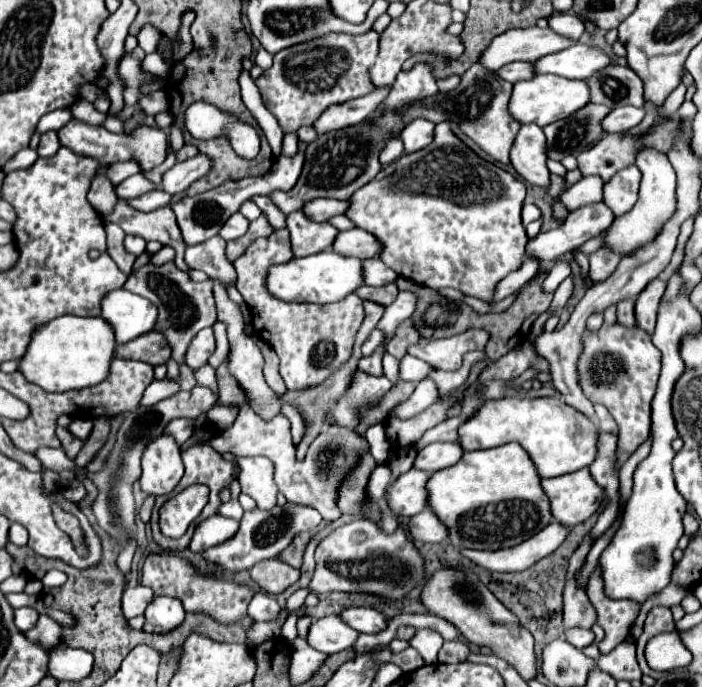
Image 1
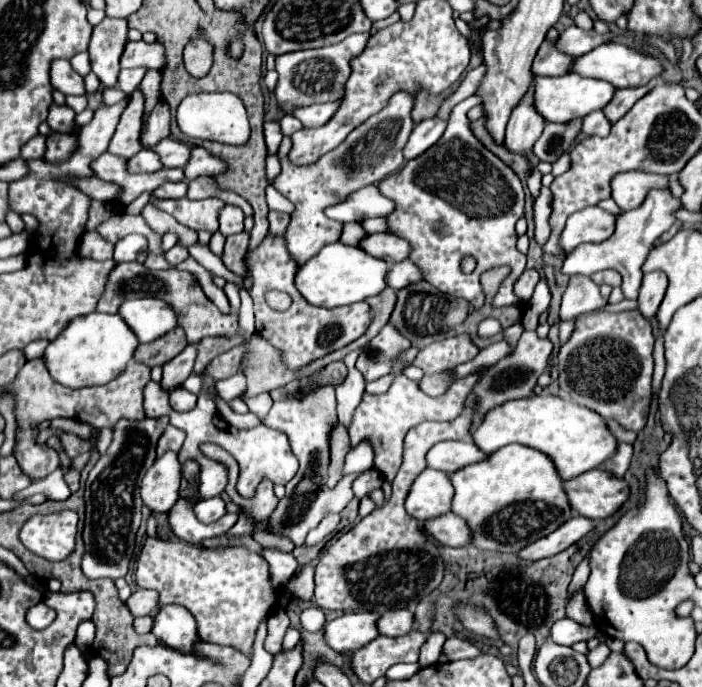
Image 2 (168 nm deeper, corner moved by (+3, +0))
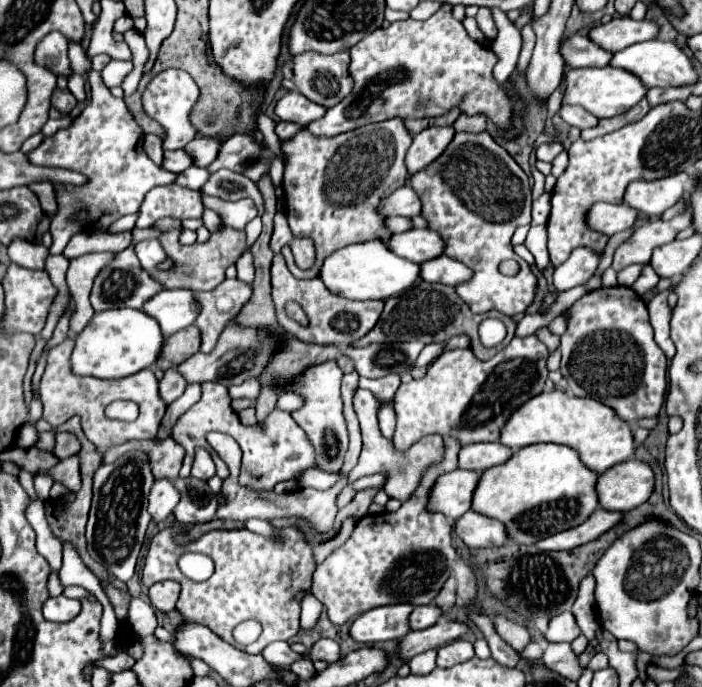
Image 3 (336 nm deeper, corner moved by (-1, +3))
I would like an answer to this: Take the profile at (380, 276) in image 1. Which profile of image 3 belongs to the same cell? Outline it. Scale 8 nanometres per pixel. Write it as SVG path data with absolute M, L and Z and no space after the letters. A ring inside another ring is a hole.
M447 255L425 261L421 265L421 279L429 281L429 283L443 283L443 285L455 287L455 285L467 283L471 277L473 277L473 271L467 265L455 261Z

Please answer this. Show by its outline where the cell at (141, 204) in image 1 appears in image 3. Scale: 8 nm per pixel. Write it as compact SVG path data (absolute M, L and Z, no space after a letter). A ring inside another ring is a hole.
M193 165L193 167L185 169L183 173L179 173L177 179L175 179L175 183L199 191L199 189L207 183L207 179L209 179L209 171L203 169L203 167L195 167L195 165Z

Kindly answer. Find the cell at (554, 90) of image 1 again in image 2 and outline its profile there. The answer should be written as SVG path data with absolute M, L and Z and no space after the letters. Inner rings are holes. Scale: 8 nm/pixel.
M563 74L555 78L537 76L533 80L533 104L535 110L545 118L545 122L569 122L575 118L583 118L595 110L601 110L613 98L613 92L613 84L593 78L581 78L577 74Z

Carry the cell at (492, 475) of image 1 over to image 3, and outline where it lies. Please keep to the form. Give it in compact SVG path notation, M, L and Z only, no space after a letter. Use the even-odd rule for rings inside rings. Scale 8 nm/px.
M535 443L513 453L513 457L507 463L483 471L473 495L473 511L505 523L509 537L515 539L517 543L533 545L543 537L581 525L599 507L597 491L595 491L597 477L599 475L595 471L591 471L581 463L579 453L575 449L555 443Z

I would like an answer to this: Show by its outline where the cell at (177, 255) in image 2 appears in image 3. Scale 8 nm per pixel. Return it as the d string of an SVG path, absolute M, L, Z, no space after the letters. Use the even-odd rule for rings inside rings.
M221 227L219 231L211 233L211 237L205 243L193 243L193 245L181 245L179 241L171 239L171 233L165 233L161 239L161 245L171 259L173 267L165 271L153 271L151 277L159 281L165 289L177 289L177 287L189 287L193 291L211 291L215 289L223 279L225 279L225 269L229 265L235 265L235 261L245 253L247 241L245 241L245 231L237 229L227 229Z

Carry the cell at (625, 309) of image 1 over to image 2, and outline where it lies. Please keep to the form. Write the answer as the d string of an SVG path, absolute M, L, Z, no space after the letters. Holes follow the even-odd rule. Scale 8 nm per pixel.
M651 188L647 192L647 198L643 200L643 204L635 210L627 210L627 212L621 212L615 220L615 232L605 240L605 242L599 242L599 244L579 244L567 258L565 258L565 264L563 264L563 272L567 276L573 276L573 274L583 274L583 276L591 276L595 274L597 270L607 270L607 268L613 268L621 274L623 278L623 284L621 284L621 290L625 294L627 300L637 300L637 294L639 294L639 286L641 286L641 278L643 278L643 272L641 272L641 266L645 264L647 260L647 254L649 250L655 246L655 242L661 238L661 234L665 234L675 222L675 212L681 210L681 200L675 198L669 188Z

